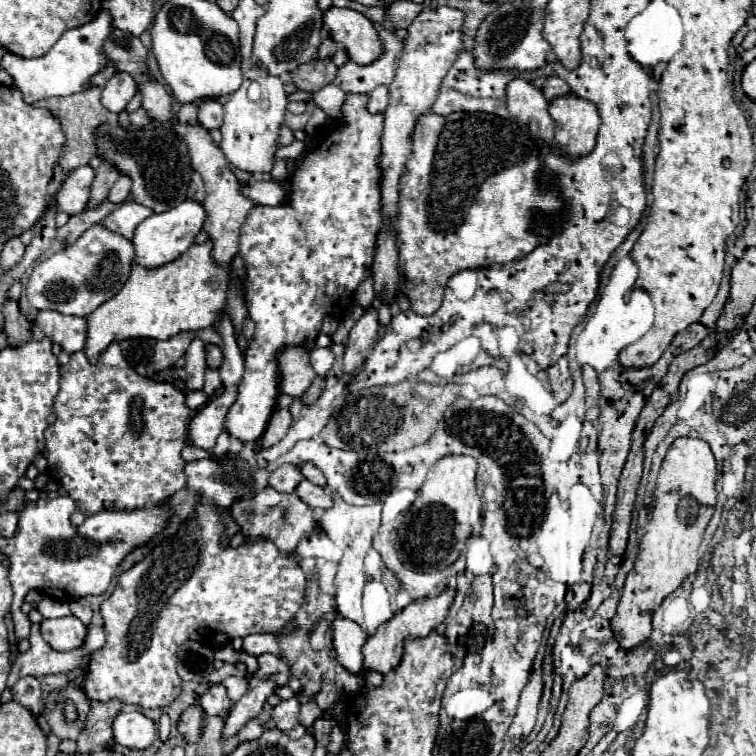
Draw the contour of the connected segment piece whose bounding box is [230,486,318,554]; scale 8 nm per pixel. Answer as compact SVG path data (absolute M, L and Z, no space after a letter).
M268 486L266 490L258 492L254 498L246 498L236 502L230 508L230 514L234 516L234 520L242 526L242 532L246 536L256 536L256 538L268 538L272 540L280 554L294 554L298 542L312 534L312 530L316 528L316 518L310 506L306 506L294 492L292 494L284 494L274 490L272 486Z

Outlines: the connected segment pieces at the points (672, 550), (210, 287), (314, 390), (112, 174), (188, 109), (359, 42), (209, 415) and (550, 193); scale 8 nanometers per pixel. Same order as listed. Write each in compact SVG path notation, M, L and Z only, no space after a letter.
M676 438L662 462L640 554L626 576L612 630L622 648L640 646L652 630L652 614L690 574L698 570L698 546L716 506L716 462L710 446L700 438Z
M212 242L192 244L188 252L184 252L174 262L168 262L160 268L144 268L132 264L130 278L124 288L100 304L88 318L88 332L84 354L96 364L98 356L108 348L110 342L120 342L128 338L172 338L178 332L196 332L208 328L216 322L216 309L219 303L226 303L226 286L230 282L230 272L226 268L216 266L210 256Z
M316 378L316 380L312 382L312 386L304 392L304 396L302 396L302 404L304 404L304 406L314 404L314 402L318 400L320 392L322 392L322 386L324 386L324 378Z
M104 160L96 168L96 178L94 178L94 184L92 184L92 198L88 202L88 208L94 208L94 206L98 206L100 202L104 202L108 198L108 192L114 186L116 178L120 178L118 168L114 164L110 164L110 162Z
M184 104L178 112L176 112L176 122L178 124L198 124L196 118L196 104Z
M334 6L324 12L324 24L330 36L346 46L346 52L352 62L372 64L382 56L384 46L378 36L378 30L364 14Z
M226 386L220 394L210 398L210 402L206 402L200 410L196 410L194 418L190 418L188 424L188 438L194 446L208 452L214 448L216 438L224 428L224 418L232 402L236 402L236 386Z
M454 112L448 116L424 114L416 120L412 132L412 152L400 176L398 214L388 222L396 232L400 292L408 296L412 312L420 316L434 314L444 298L446 282L460 270L520 260L538 244L546 242L530 232L534 212L556 216L564 200L558 190L542 190L538 172L542 168L540 152L528 130L514 120L502 120L492 114Z

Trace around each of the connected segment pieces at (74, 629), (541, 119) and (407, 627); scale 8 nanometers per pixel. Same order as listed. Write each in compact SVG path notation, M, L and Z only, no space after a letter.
M62 616L54 620L42 620L42 638L60 652L80 648L86 638L86 626L76 616Z
M514 78L506 88L506 104L508 112L524 126L530 128L534 136L546 142L548 148L552 148L554 138L554 122L548 114L548 100L544 94L534 88L530 82Z
M444 590L436 598L414 600L402 612L398 612L392 620L388 620L386 624L382 624L376 630L376 634L370 636L366 640L366 644L362 646L364 670L368 670L368 672L380 672L380 674L386 674L386 672L394 670L400 664L400 660L402 660L402 642L404 642L404 638L408 638L408 636L428 636L434 628L438 628L444 622L452 600L454 600L454 590Z

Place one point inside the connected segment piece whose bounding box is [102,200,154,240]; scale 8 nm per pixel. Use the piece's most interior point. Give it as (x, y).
(123, 220)

